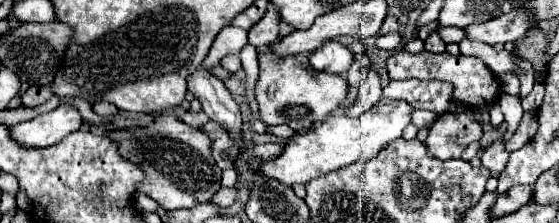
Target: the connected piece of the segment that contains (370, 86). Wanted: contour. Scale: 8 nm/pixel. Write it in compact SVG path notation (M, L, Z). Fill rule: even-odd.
M370 63L370 75L366 81L360 85L360 97L356 105L348 111L348 115L362 115L366 109L370 109L372 103L376 103L382 97L382 85L380 85L380 73L378 69Z

